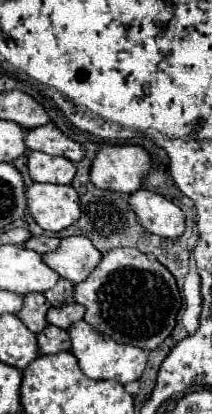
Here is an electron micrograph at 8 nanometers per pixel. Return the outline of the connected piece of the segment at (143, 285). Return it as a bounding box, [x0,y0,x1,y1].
[73,248,181,350]

